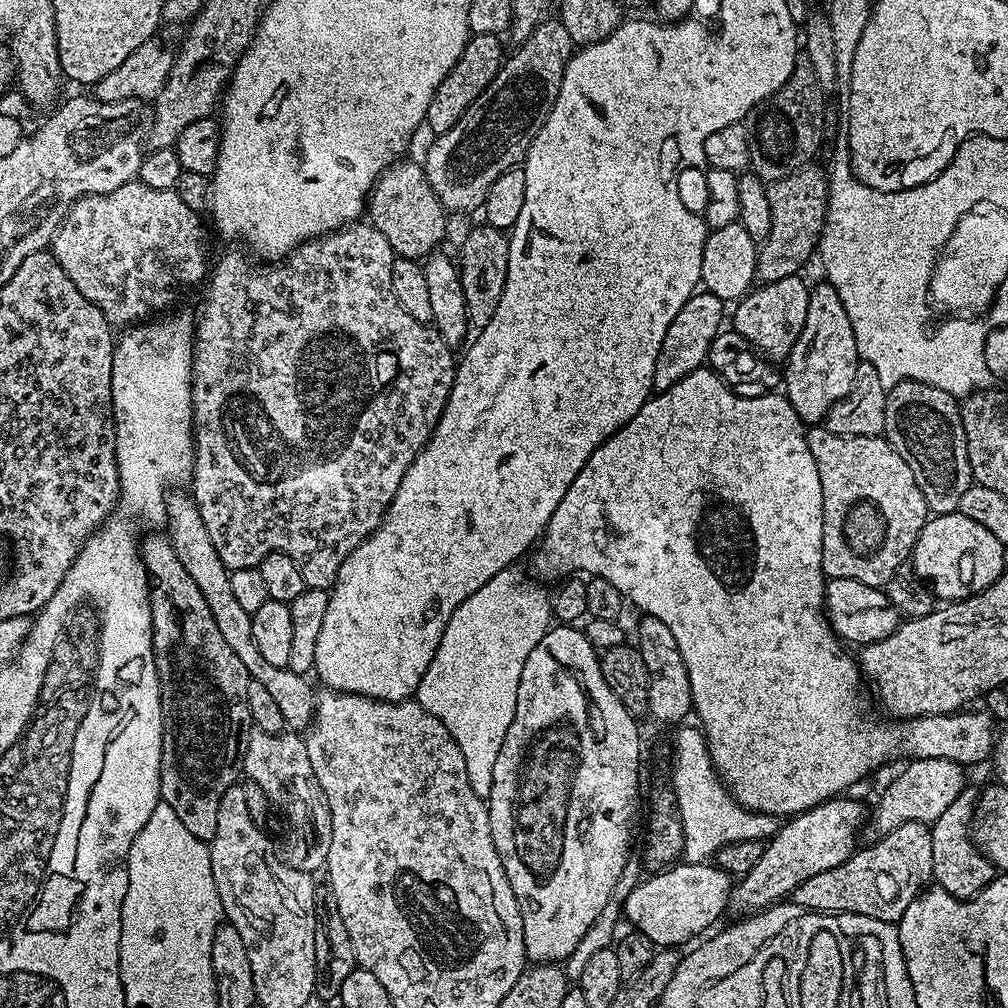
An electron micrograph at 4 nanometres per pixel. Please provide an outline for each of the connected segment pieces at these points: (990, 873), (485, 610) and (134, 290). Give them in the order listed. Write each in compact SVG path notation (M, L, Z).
M965 785L965 788L950 807L936 819L931 827L931 842L933 843L932 877L935 885L946 890L952 897L959 900L971 900L982 889L994 880L998 874L994 864L984 856L972 838L972 824L975 820L976 806L980 801L980 788Z
M516 566L503 568L494 574L494 578L490 578L490 582L486 582L486 586L482 586L482 590L474 590L474 594L470 594L470 598L454 610L450 622L446 622L434 662L430 662L414 697L417 704L434 714L434 718L441 720L446 730L450 730L458 742L458 750L462 750L462 758L466 758L470 786L485 798L490 794L494 758L498 758L498 750L502 750L506 730L510 730L510 722L514 718L522 666L526 666L530 650L542 642L544 633L554 620L549 589L528 584L527 578L518 569Z
M137 178L118 186L118 190L110 190L105 196L84 196L82 199L73 202L72 207L68 209L64 216L64 221L60 224L60 229L56 231L56 235L52 238L50 251L58 262L58 266L62 266L62 270L66 270L66 274L72 279L74 286L78 286L78 290L87 300L94 302L94 306L98 306L98 310L102 310L102 314L109 324L113 326L119 326L119 324L124 324L120 326L132 326L137 322L147 321L157 314L167 313L169 311L167 308L179 298L180 291L183 288L198 283L200 279L201 283L205 279L204 259L208 256L208 248L204 245L204 228L200 225L200 219L198 213L190 210L190 206L186 206L186 202L182 202L182 198L178 198L178 194L174 190L154 190Z

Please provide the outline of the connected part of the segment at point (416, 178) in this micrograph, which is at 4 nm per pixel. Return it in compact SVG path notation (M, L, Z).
M401 158L374 182L366 201L366 220L390 242L397 257L420 262L441 247L448 216L424 174L423 163Z

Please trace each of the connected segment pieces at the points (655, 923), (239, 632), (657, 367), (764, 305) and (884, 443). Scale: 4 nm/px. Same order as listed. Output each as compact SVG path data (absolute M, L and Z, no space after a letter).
M685 861L677 863L676 865L673 865L671 868L663 869L660 871L657 871L656 873L653 873L652 876L648 880L640 883L638 886L633 885L630 888L629 896L624 904L624 910L623 915L625 916L626 920L630 920L633 924L633 927L637 928L637 931L640 931L648 938L650 938L652 944L655 947L661 948L661 947L681 947L680 944L684 944L688 941L690 941L692 938L700 935L704 930L708 929L727 909L727 906L729 905L729 902L731 901L731 889L732 889L732 878L731 875L718 867L717 865L705 862L705 861Z
M173 491L171 495L164 501L166 506L166 536L172 541L172 549L174 554L178 554L178 562L182 562L182 566L186 570L186 574L190 574L190 578L194 578L198 590L202 590L202 598L206 598L206 606L210 606L210 614L214 614L214 622L218 625L222 638L226 638L226 642L230 645L230 650L234 650L234 654L238 654L242 666L246 666L249 677L251 679L262 682L262 686L266 686L266 690L270 690L274 703L278 705L278 710L282 710L282 718L285 725L292 730L304 730L312 723L312 718L316 710L316 696L312 688L308 685L310 682L308 676L299 676L286 668L278 666L270 666L270 662L266 662L266 658L262 658L258 645L254 642L254 630L252 629L252 613L242 610L242 606L234 599L234 590L230 587L230 570L218 558L218 552L214 550L214 542L210 542L210 530L206 530L206 522L202 522L202 514L198 510L196 501L191 495Z
M698 290L678 310L674 322L670 322L670 330L666 330L666 338L662 338L662 350L658 350L658 362L654 362L653 389L656 392L665 392L674 382L686 378L694 370L705 367L708 351L714 338L722 330L722 323L726 320L725 301L719 300L714 293L707 290Z
M799 275L782 278L778 282L760 284L753 287L731 309L730 324L742 334L757 352L773 362L783 361L792 352L794 342L798 342L798 334L802 334L802 326L806 326L806 306L810 302L809 285L800 281Z
M812 426L806 432L810 454L814 454L814 466L818 466L818 482L822 482L822 570L825 577L854 578L854 582L862 582L866 586L884 588L890 582L893 574L911 557L912 547L918 542L918 534L922 526L930 518L928 503L924 497L924 489L915 472L898 450L894 450L883 435L879 436L843 436L834 434L826 427Z

